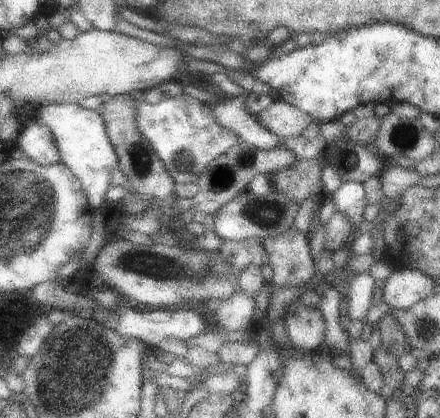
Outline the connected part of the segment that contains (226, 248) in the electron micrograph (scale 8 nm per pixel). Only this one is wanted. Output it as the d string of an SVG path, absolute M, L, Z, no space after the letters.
M259 239L224 240L219 251L238 271L252 265L260 268L261 265L269 263L264 245Z

